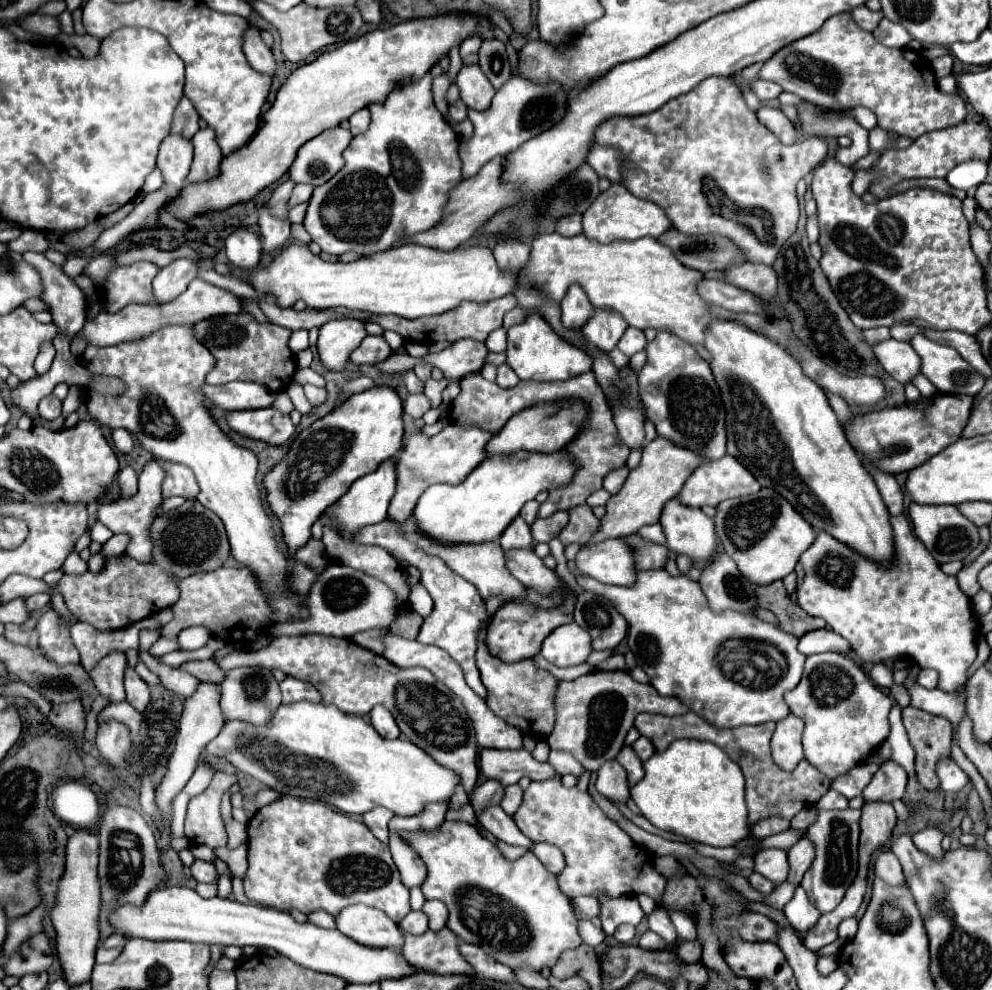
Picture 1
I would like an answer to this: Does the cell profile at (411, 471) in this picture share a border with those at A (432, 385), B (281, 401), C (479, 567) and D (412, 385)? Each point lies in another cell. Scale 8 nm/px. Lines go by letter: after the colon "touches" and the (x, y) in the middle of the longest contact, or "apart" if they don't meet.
A: apart
B: apart
C: touches (404, 518)
D: apart

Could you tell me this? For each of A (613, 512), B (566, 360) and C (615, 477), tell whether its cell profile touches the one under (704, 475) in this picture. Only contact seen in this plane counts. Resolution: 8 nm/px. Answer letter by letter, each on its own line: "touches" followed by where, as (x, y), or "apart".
A: touches (687, 478)
B: apart
C: apart

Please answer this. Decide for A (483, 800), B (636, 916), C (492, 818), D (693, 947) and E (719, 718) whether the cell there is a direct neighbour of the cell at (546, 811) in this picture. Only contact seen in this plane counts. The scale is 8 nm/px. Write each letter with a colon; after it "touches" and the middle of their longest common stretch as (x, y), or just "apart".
A: apart
B: touches (615, 895)
C: touches (521, 830)
D: touches (687, 940)
E: apart

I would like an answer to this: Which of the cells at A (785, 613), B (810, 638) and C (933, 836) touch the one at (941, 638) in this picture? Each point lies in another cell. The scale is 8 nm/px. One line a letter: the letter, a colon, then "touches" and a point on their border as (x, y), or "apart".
A: touches (811, 614)
B: touches (841, 636)
C: apart

